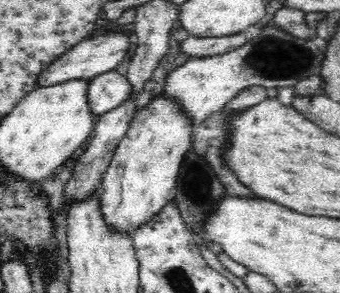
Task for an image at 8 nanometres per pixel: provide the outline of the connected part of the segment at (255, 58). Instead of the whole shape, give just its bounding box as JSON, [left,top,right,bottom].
[162,22,323,126]

